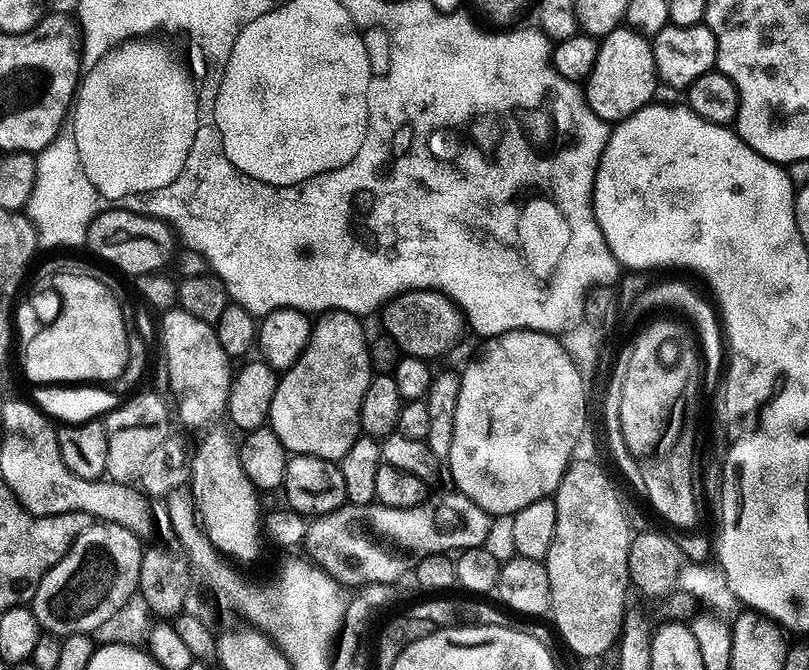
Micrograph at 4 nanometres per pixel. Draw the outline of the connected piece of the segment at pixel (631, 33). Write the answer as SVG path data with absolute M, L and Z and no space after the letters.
M621 26L599 41L598 58L583 85L584 99L600 120L619 122L653 103L658 85L652 42L634 28Z

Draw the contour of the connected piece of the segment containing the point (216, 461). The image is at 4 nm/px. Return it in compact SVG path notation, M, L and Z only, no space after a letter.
M208 432L201 438L196 453L191 453L190 461L190 499L208 540L221 557L229 561L258 559L260 532L262 536L261 493L252 484L246 470L242 470L237 441L232 441L224 432Z

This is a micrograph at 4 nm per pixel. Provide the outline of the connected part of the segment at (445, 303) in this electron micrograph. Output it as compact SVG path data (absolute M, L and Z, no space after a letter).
M428 288L401 292L379 309L379 316L380 324L384 327L381 328L383 335L394 338L401 353L421 356L426 361L431 361L432 356L440 356L443 352L450 351L455 346L460 331L465 331L466 328L466 321L452 299Z

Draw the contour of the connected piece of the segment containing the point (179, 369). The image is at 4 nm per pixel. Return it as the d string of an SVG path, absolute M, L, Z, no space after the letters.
M182 307L169 308L167 312L159 317L160 319L160 344L164 347L164 364L168 367L168 384L172 387L172 392L176 395L174 408L180 411L180 420L188 428L200 428L203 424L208 424L211 420L223 417L228 410L228 395L234 375L233 361L222 350L222 342L218 342L218 334L215 327L202 318L194 318Z

